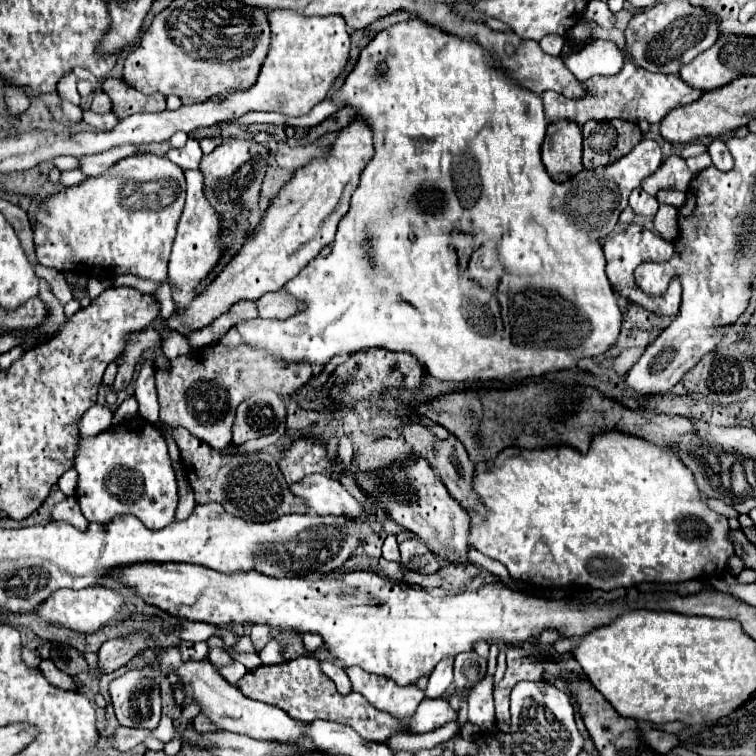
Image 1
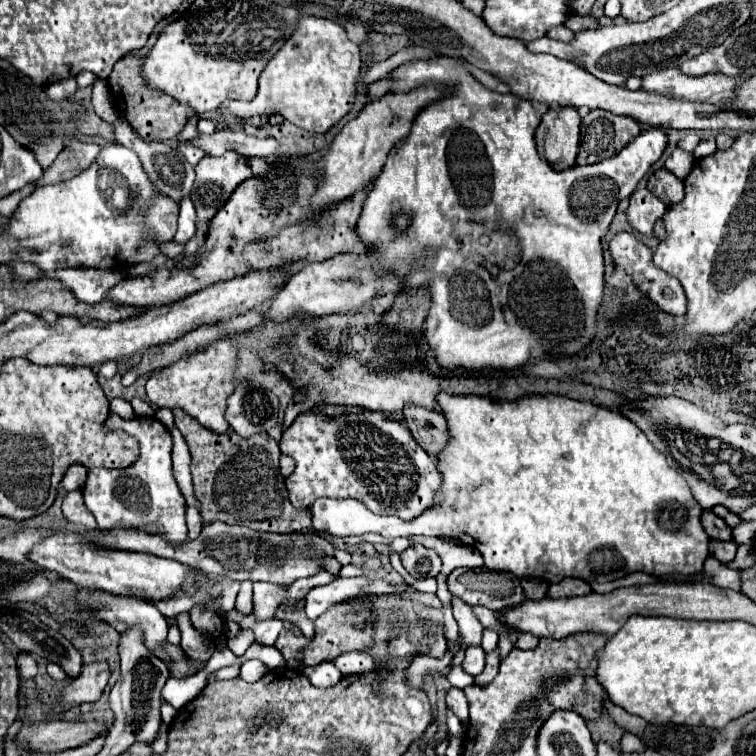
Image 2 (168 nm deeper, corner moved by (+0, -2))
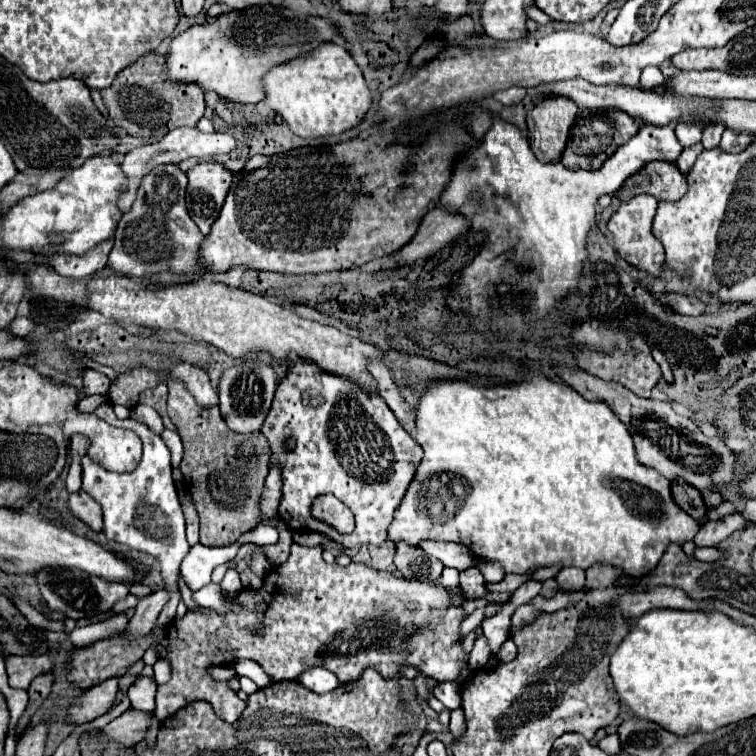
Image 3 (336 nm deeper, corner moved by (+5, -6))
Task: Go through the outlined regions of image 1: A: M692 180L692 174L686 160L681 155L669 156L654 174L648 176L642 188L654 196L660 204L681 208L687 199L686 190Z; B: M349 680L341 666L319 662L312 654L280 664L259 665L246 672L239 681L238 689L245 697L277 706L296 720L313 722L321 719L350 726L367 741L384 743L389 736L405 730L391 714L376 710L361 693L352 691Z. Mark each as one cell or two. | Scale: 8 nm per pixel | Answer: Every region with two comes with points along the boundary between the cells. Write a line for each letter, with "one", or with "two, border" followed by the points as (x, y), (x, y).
A: two, border (685, 191), (664, 189), (660, 190), (656, 196)
B: two, border (320, 662), (320, 669), (334, 683), (339, 693), (344, 696), (352, 691)

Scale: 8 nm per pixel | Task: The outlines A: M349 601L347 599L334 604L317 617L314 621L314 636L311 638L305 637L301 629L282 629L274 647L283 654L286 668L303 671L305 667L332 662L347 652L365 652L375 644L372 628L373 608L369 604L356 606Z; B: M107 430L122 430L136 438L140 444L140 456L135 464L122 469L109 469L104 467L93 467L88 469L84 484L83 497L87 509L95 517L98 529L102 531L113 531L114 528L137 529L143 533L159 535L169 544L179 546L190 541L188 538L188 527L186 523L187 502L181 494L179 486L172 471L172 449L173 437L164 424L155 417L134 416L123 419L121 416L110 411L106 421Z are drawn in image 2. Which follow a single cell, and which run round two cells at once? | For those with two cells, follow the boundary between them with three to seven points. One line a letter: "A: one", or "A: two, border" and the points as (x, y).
A: one
B: one

